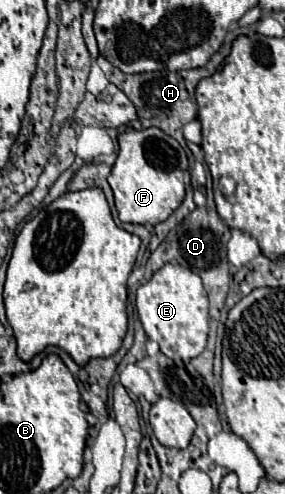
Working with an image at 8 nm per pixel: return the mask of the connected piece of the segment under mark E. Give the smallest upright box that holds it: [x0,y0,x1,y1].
[137,263,209,359]

